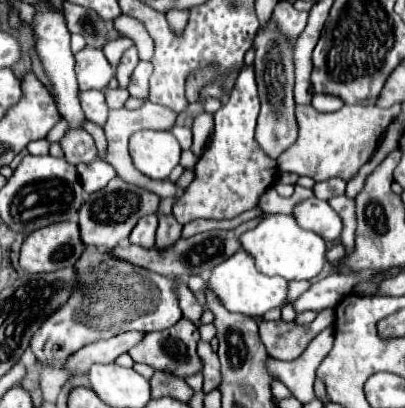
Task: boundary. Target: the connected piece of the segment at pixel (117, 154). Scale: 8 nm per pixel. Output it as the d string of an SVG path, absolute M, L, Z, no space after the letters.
M145 102L139 110L127 110L127 108L119 108L119 110L109 110L109 118L105 122L105 136L107 136L107 142L109 142L109 152L107 152L107 162L117 170L117 174L125 180L125 182L131 182L131 184L137 184L145 190L151 190L155 194L159 194L161 198L179 198L185 190L181 186L177 186L175 182L169 182L169 180L151 180L151 178L145 178L139 170L135 170L135 166L131 164L131 156L127 152L127 142L129 138L137 132L137 130L169 130L173 124L175 124L175 118L177 114L165 106L159 106L159 104L153 104L153 102Z

